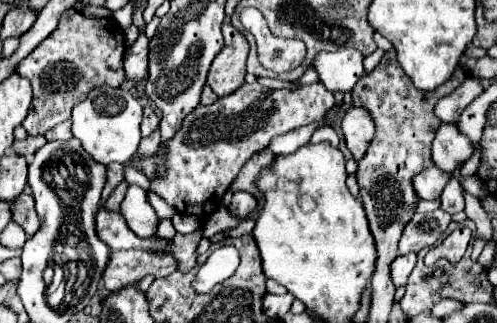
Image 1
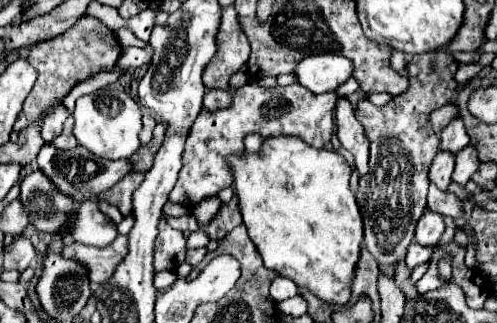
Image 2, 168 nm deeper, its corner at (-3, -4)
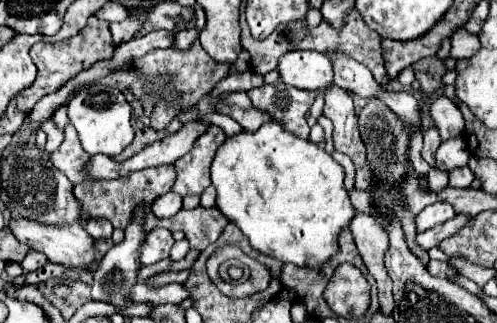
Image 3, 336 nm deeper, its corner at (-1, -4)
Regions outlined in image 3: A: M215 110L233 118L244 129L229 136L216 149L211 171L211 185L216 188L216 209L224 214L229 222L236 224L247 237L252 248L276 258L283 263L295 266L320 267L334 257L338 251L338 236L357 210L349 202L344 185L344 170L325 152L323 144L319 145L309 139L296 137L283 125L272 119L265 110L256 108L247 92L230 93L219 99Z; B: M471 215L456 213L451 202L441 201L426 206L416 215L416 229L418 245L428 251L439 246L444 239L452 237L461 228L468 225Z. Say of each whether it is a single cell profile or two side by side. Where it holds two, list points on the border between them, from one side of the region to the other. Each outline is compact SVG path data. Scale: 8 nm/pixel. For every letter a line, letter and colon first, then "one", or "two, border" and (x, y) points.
A: two, border (273, 120), (262, 123), (254, 131), (244, 130)
B: two, border (456, 215), (437, 223), (418, 232)

